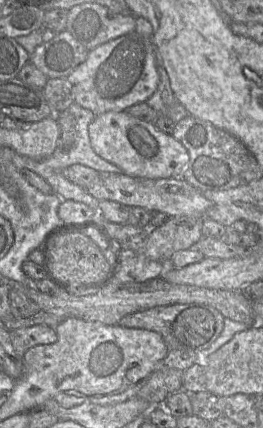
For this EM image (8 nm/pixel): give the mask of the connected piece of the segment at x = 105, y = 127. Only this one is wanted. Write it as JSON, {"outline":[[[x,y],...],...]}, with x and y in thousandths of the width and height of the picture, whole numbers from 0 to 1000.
{"outline":[[[414,259],[365,269],[335,294],[335,311],[357,355],[494,414],[551,418],[688,414],[719,379],[711,350],[654,315],[597,304],[582,287],[529,280],[479,259]]]}

